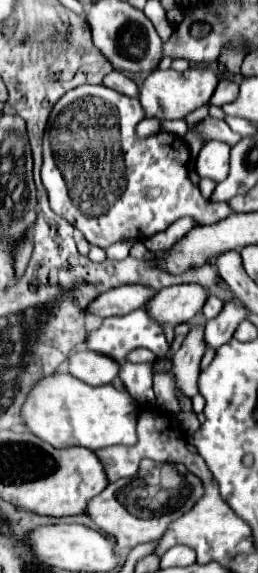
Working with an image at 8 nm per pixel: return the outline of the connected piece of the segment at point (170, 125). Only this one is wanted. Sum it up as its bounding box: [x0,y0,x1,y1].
[160,119,187,136]

